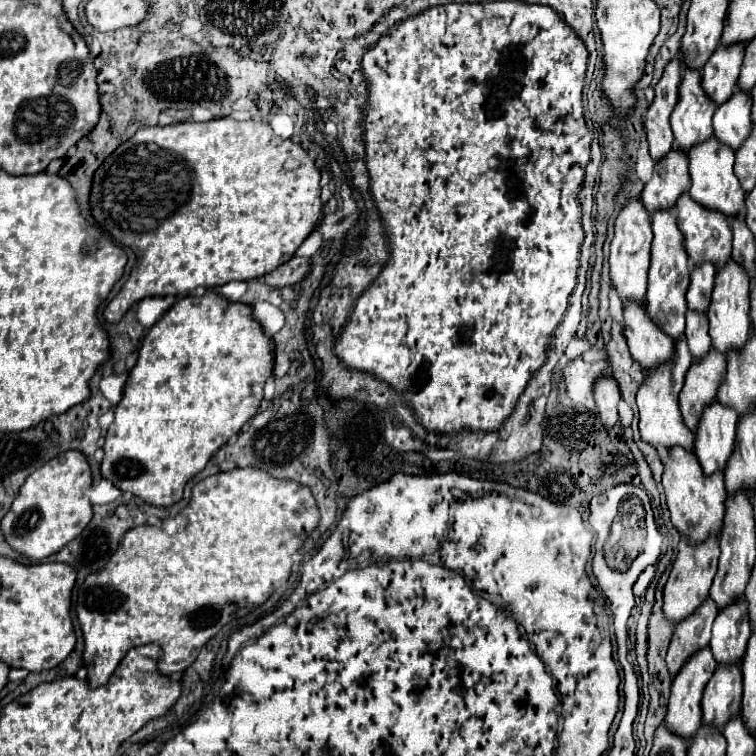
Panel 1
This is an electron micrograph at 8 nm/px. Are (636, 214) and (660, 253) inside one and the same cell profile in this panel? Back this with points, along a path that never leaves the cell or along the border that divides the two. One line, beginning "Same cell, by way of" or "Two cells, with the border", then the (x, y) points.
Two cells, with the border (644, 300), (645, 293), (648, 287), (650, 248), (654, 237), (651, 223), (651, 215)

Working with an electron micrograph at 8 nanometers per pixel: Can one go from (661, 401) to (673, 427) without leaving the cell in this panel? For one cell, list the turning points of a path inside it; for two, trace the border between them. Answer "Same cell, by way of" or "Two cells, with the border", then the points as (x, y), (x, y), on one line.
Same cell, by way of (665, 414)

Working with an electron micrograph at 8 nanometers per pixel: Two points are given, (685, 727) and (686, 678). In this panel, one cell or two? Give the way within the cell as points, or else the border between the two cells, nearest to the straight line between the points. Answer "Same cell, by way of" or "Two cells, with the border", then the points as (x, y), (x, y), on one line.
Same cell, by way of (677, 707)

